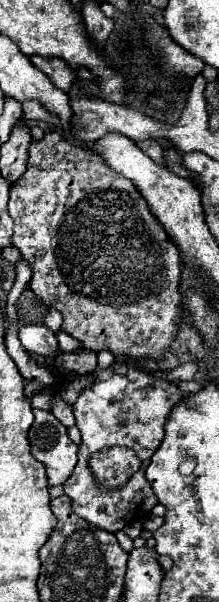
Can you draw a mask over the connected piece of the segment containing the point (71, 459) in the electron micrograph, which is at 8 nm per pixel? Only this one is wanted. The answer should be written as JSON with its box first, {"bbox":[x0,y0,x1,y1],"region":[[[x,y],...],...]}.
{"bbox":[29,408,77,486],"region":[[[33,408],[33,414],[35,420],[29,430],[31,454],[45,464],[49,486],[63,484],[77,464],[77,444],[51,412]]]}

